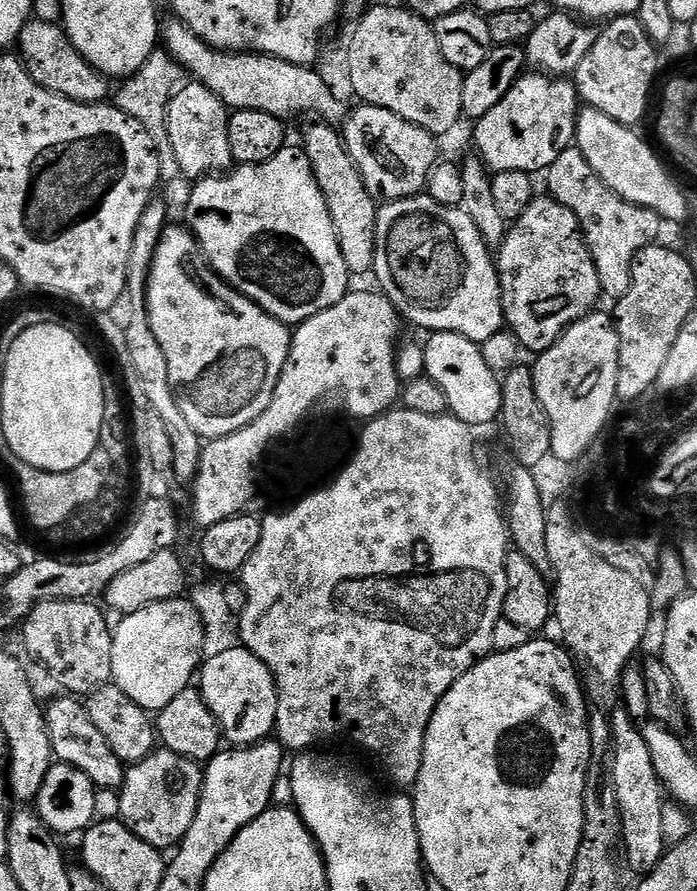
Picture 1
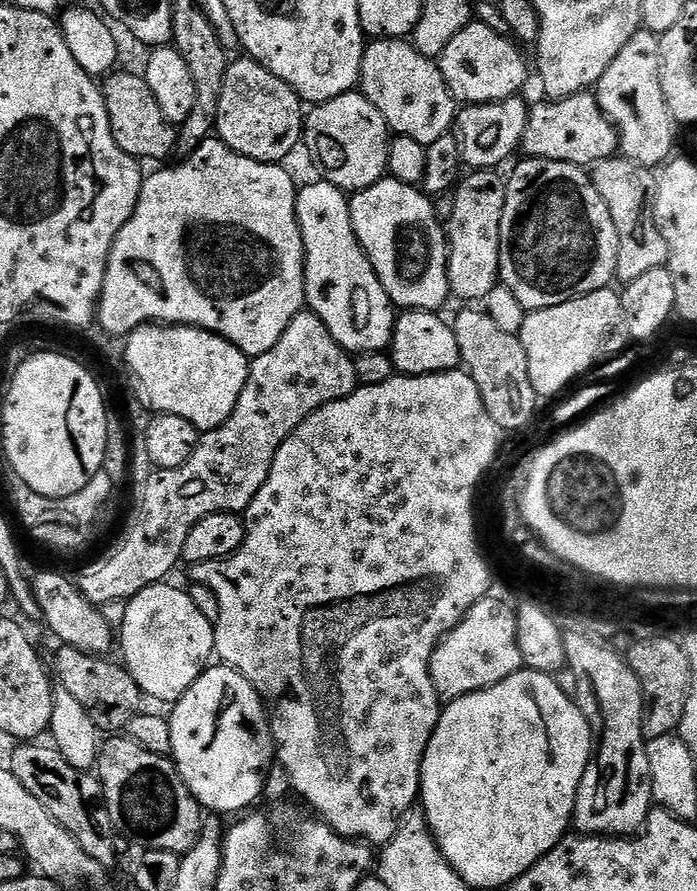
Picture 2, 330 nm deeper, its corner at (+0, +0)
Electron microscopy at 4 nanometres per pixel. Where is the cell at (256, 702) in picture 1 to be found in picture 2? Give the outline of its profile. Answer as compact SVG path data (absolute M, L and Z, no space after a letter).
M227 666L212 667L205 667L184 697L171 705L170 759L201 809L209 808L212 814L243 813L263 797L268 771L274 766L272 721L258 690L242 673Z

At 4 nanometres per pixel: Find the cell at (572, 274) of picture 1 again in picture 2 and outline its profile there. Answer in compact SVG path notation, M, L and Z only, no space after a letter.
M521 159L521 164L507 177L506 210L502 210L502 238L500 239L500 279L510 290L514 290L514 298L522 302L528 312L537 312L550 306L562 306L562 302L570 302L579 296L590 294L599 288L609 287L616 280L618 266L618 230L614 230L614 218L610 218L610 210L592 185L592 177L579 164L567 164L557 160Z

